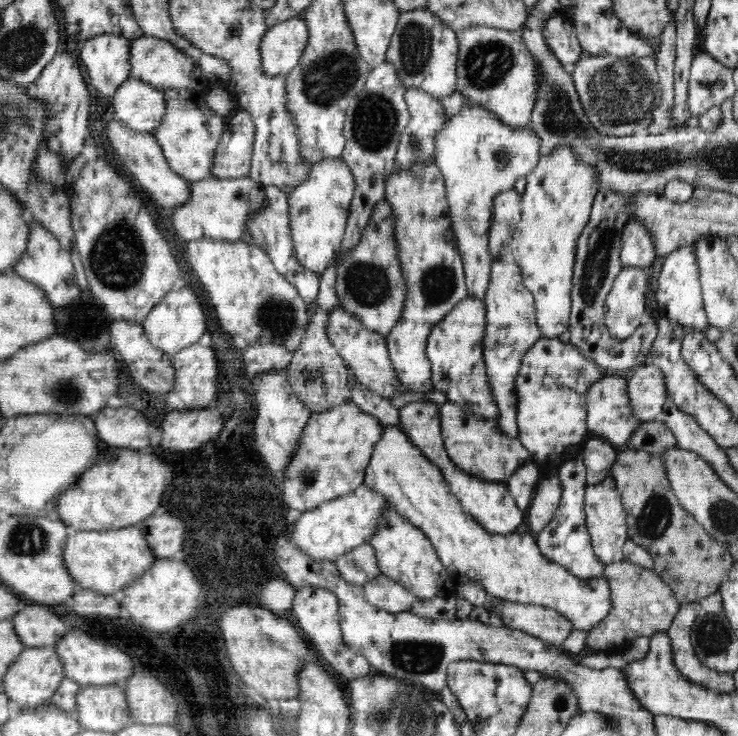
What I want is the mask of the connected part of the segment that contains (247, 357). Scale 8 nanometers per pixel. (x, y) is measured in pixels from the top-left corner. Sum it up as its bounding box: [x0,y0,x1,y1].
[241,341,292,376]

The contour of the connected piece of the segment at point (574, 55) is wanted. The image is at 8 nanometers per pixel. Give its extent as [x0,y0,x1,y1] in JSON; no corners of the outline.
[544,16,585,73]

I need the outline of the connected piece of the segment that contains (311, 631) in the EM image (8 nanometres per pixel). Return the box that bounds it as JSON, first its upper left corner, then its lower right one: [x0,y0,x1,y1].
[292,587,375,681]

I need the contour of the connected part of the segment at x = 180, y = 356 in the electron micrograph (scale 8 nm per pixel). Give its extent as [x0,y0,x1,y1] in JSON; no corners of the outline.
[162,343,218,411]

